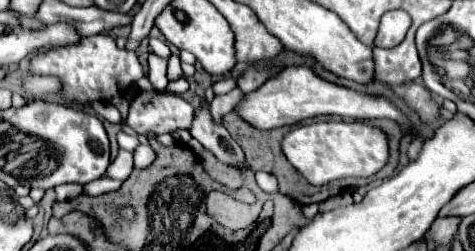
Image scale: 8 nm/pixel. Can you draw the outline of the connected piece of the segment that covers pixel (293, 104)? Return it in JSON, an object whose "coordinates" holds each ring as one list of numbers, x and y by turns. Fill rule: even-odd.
{"coordinates":[[308,66,285,68,276,76,266,80,262,86,258,86,256,90,244,94,244,98,234,108,234,114,258,130,294,126,306,118,314,118,320,114,338,114,348,118,390,118,396,120,398,124,406,122,402,112,390,100,364,96,340,88,336,84,330,84,326,80,320,80]]}

